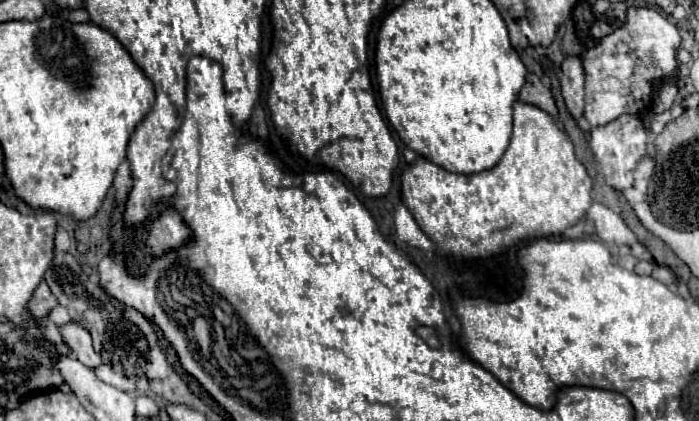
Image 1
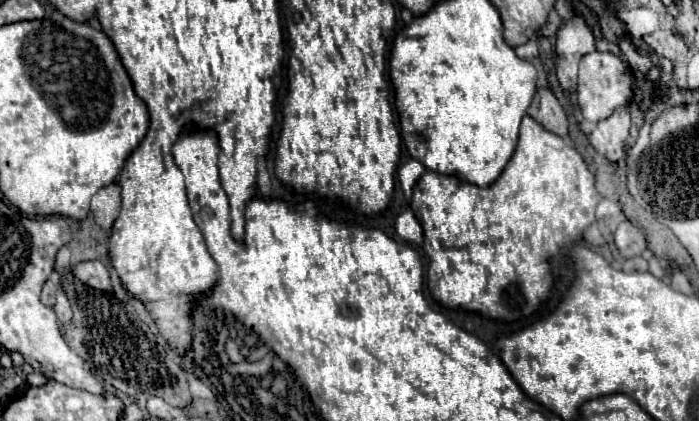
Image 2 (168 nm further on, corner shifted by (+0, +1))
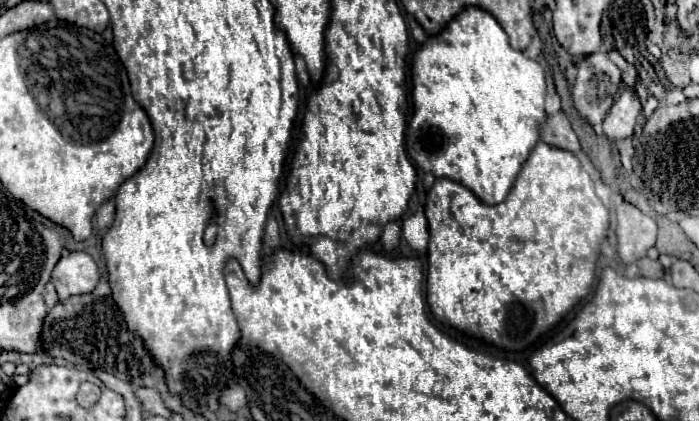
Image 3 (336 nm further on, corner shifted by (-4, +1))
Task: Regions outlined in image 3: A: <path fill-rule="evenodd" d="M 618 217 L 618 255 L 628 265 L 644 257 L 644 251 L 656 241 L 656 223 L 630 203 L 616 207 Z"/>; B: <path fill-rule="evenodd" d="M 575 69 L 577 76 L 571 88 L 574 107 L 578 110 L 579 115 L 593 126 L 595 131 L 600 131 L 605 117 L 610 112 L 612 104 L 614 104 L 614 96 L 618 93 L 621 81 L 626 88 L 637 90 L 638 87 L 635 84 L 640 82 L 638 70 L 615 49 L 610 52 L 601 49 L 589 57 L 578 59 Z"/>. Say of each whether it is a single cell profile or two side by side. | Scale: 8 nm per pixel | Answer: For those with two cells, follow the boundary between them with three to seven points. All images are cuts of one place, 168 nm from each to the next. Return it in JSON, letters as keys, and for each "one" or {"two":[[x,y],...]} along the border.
{"A":"one","B":{"two":[[607,52],[607,57],[620,70],[621,80]]}}

